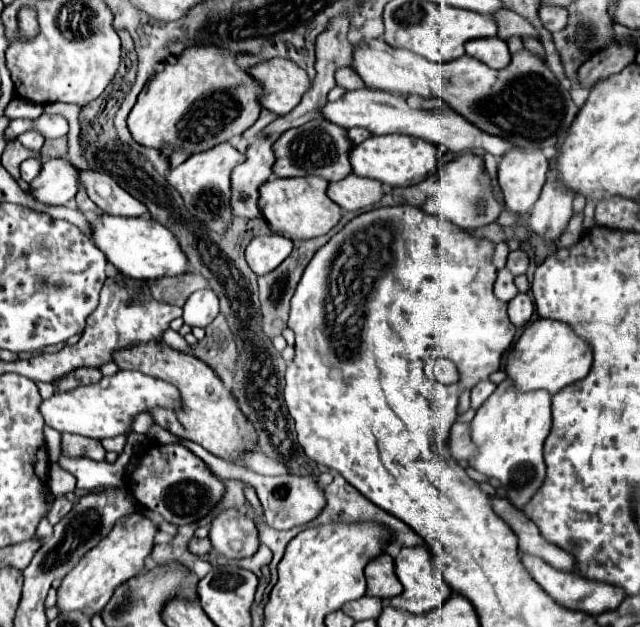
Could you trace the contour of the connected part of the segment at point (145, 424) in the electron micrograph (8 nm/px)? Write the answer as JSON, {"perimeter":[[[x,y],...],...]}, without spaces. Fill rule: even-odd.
{"perimeter":[[[140,414],[140,418],[136,420],[136,426],[132,426],[134,432],[140,432],[140,434],[148,434],[148,430],[154,426],[154,418],[150,414]]]}

